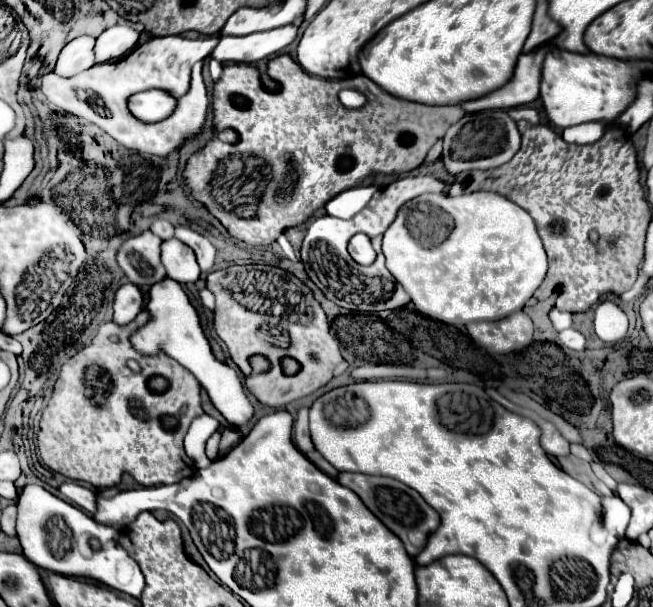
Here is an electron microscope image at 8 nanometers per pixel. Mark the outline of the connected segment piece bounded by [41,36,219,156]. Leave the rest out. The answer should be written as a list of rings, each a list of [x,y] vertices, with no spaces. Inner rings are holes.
[[[183,36],[151,38],[149,42],[137,46],[127,58],[113,62],[113,64],[111,62],[95,64],[93,68],[89,68],[69,80],[61,80],[57,76],[49,78],[49,74],[47,74],[47,80],[43,78],[41,90],[45,92],[49,102],[57,104],[59,108],[63,108],[65,112],[69,112],[77,118],[89,120],[91,124],[99,126],[125,148],[155,154],[155,156],[165,156],[173,148],[177,148],[183,140],[199,134],[199,130],[205,122],[209,100],[207,100],[205,82],[201,76],[203,62],[199,62],[199,60],[207,58],[217,44],[219,44],[219,36],[211,36],[211,38],[203,38],[203,40],[201,38],[189,40]],[[191,68],[193,68],[193,76],[191,76]],[[189,82],[191,82],[191,88],[189,88]],[[149,88],[165,90],[173,98],[179,98],[177,110],[169,118],[155,122],[155,124],[137,122],[127,110],[127,98],[135,92],[143,92]]]

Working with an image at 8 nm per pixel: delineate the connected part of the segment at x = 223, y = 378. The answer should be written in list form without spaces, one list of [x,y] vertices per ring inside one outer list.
[[[165,278],[157,284],[153,284],[149,290],[147,310],[149,310],[149,320],[145,326],[141,326],[137,332],[133,332],[133,336],[129,338],[131,346],[139,354],[157,356],[159,352],[163,352],[163,354],[175,358],[181,366],[185,366],[189,372],[195,374],[195,378],[207,390],[213,406],[225,416],[225,420],[229,424],[233,424],[235,428],[241,428],[243,424],[247,424],[255,412],[253,404],[249,402],[237,372],[233,368],[229,368],[227,364],[215,360],[211,346],[203,334],[203,328],[199,324],[199,316],[197,316],[195,308],[191,306],[191,302],[187,300],[187,294],[183,292],[183,288],[171,278]]]

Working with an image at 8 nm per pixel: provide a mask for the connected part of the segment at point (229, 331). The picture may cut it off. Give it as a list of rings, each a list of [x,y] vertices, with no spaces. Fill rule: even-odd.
[[[227,270],[211,272],[207,276],[207,288],[215,296],[215,318],[213,328],[217,336],[227,344],[231,360],[239,366],[239,370],[245,376],[245,384],[249,392],[263,404],[281,408],[297,398],[303,398],[317,388],[325,386],[333,378],[333,368],[341,362],[339,344],[329,334],[329,322],[327,316],[263,316],[261,312],[253,312],[239,304],[231,292],[221,284],[221,280],[227,276]],[[275,344],[285,344],[285,348],[279,348]],[[253,354],[261,354],[269,360],[269,370],[255,374],[249,358]],[[281,358],[295,358],[301,362],[301,370],[295,376],[285,376],[281,368]]]

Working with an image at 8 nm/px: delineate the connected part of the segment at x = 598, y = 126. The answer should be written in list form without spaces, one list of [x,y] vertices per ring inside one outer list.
[[[589,122],[577,128],[573,126],[573,128],[567,128],[567,132],[563,132],[563,140],[569,144],[593,144],[603,136],[605,128],[607,126],[603,122]]]

